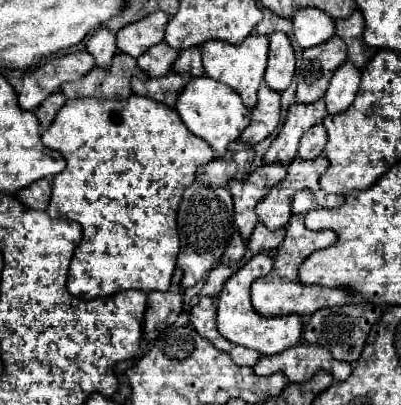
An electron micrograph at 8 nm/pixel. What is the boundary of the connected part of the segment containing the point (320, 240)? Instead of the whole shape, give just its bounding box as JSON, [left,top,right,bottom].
[251,216,353,316]

